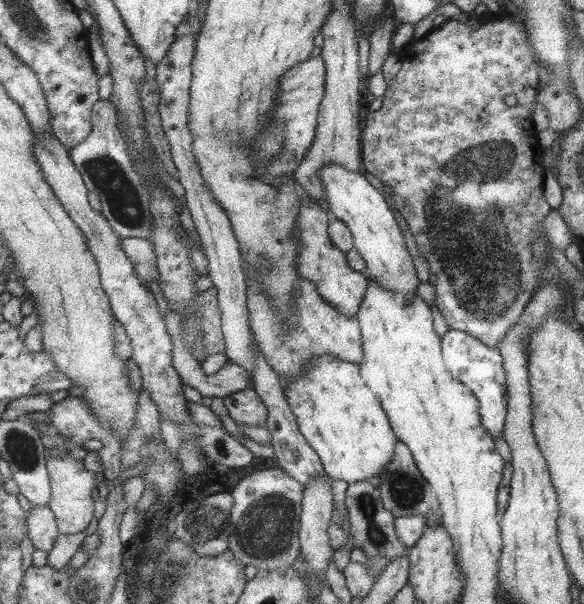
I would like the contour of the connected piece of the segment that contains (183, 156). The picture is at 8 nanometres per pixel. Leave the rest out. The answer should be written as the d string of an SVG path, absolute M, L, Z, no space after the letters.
M189 34L182 35L179 39L175 39L175 43L171 45L169 52L163 55L161 61L157 61L156 64L156 76L155 82L157 83L159 90L160 102L157 108L157 115L161 121L161 128L163 129L167 143L169 143L170 153L177 169L177 182L181 184L185 194L185 204L191 220L193 222L193 228L197 232L197 238L201 242L201 247L204 250L207 259L207 272L213 287L217 292L217 299L221 311L221 326L223 327L223 336L225 339L225 354L227 356L227 362L237 364L241 366L247 373L250 382L247 383L249 387L253 386L252 382L252 355L253 348L251 340L251 332L248 324L248 311L246 308L246 284L244 282L244 273L241 270L241 253L239 253L237 239L233 236L233 229L227 215L223 213L223 209L219 207L219 203L215 201L215 197L211 195L209 187L203 183L201 175L199 175L199 169L197 169L197 161L195 161L195 155L191 150L191 144L193 143L193 135L191 135L189 126L186 124L187 110L189 110L190 101L190 81L191 81L191 62L194 58L196 41L193 36Z

